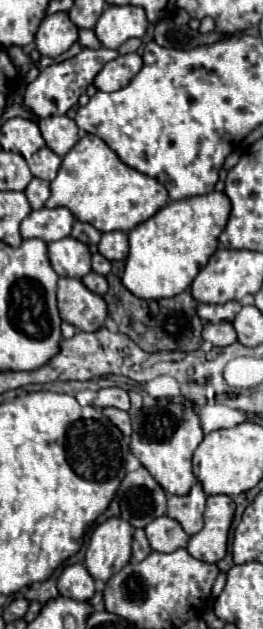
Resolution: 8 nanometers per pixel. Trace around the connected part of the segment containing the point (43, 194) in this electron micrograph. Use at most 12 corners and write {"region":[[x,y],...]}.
{"region":[[36,177],[24,189],[32,209],[44,207],[50,183]]}

